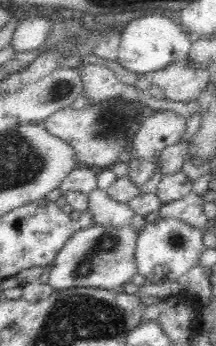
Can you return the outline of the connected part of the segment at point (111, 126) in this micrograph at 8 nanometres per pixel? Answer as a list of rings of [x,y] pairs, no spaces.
[[[106,98],[100,102],[85,101],[54,112],[45,118],[42,124],[48,133],[74,149],[78,166],[101,171],[111,168],[124,158],[129,142],[143,123],[143,110],[147,107],[149,106],[125,98]]]

